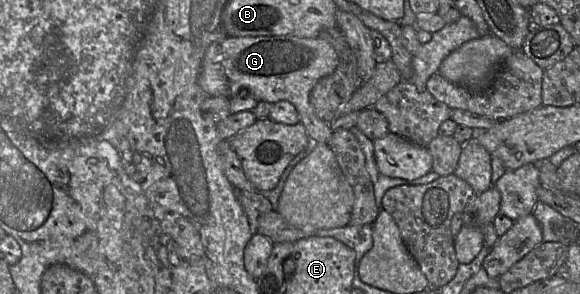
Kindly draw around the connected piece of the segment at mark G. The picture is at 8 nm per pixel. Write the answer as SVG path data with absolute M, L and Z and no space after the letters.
M293 35L259 36L259 37L226 37L211 44L203 58L199 85L208 96L232 98L241 90L248 90L258 101L276 103L281 100L292 103L306 128L312 143L328 142L333 130L330 124L323 121L314 112L310 102L310 92L323 77L331 74L339 62L333 46L322 37L301 38Z

